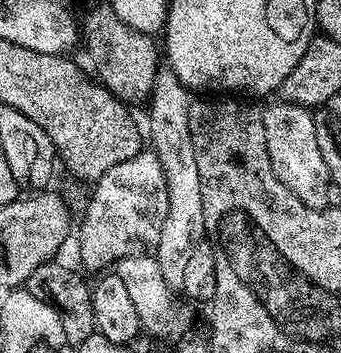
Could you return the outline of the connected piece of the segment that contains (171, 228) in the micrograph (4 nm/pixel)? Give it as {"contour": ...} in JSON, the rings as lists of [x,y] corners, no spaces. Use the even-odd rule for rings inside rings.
{"contour":[[[160,68],[153,82],[153,90],[148,106],[148,130],[146,126],[146,138],[152,141],[151,153],[158,156],[162,164],[162,172],[166,176],[168,185],[168,207],[166,208],[166,220],[162,220],[162,236],[158,236],[158,244],[154,247],[154,255],[160,268],[163,279],[169,287],[179,288],[182,284],[182,275],[194,247],[199,242],[205,241],[204,217],[202,216],[202,184],[198,180],[198,159],[194,157],[194,140],[190,136],[190,108],[193,99],[190,97],[188,87],[182,85],[178,76],[169,68]]]}

